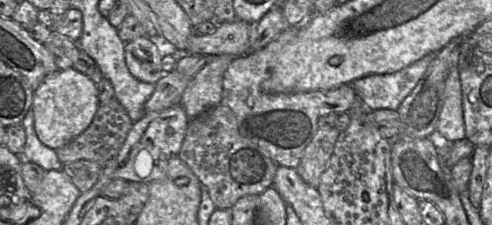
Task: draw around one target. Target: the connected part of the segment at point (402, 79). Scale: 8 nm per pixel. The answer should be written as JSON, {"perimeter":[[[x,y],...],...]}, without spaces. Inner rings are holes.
{"perimeter":[[[430,53],[396,73],[371,74],[350,85],[370,110],[397,110],[424,76],[437,53]]]}

